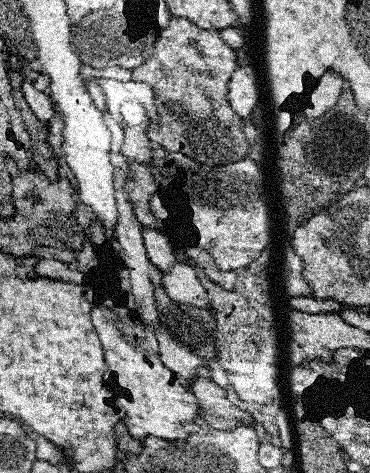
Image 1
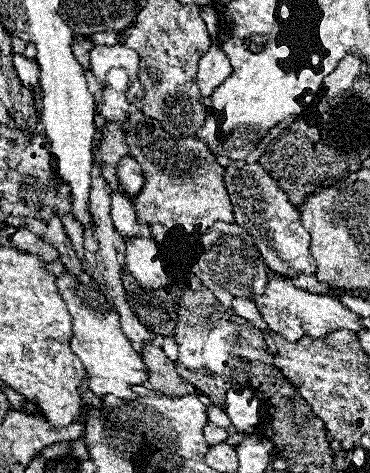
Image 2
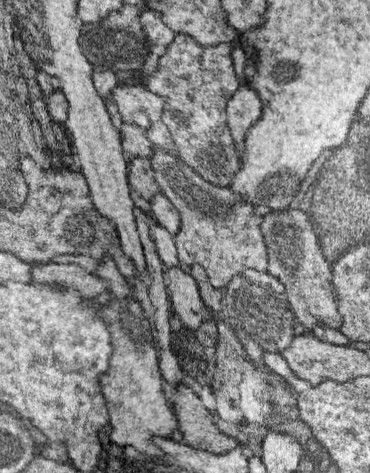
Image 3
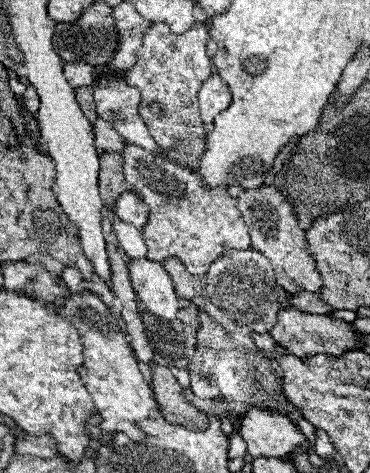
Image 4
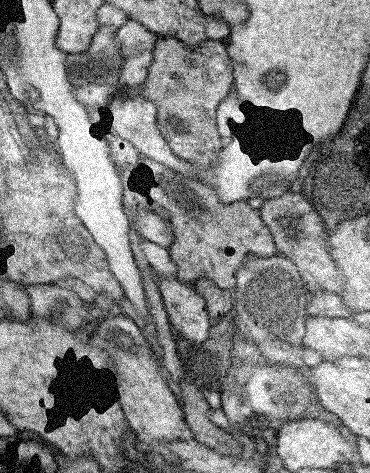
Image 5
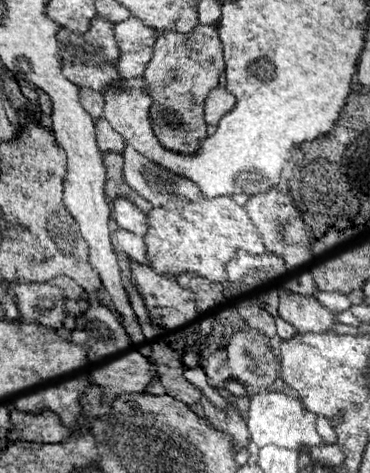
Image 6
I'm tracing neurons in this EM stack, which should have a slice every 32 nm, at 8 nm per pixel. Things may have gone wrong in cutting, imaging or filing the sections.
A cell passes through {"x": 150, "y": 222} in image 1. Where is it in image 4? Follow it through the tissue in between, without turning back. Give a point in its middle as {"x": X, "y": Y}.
{"x": 113, "y": 183}

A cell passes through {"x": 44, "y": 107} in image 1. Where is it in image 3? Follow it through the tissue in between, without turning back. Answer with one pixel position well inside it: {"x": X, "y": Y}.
{"x": 57, "y": 106}

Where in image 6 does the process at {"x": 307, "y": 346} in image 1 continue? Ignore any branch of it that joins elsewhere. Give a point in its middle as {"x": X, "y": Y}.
{"x": 306, "y": 314}

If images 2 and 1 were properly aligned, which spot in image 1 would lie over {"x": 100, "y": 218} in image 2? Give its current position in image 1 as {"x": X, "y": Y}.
{"x": 131, "y": 247}

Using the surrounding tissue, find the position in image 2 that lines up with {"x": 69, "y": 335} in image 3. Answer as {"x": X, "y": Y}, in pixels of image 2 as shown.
{"x": 31, "y": 303}

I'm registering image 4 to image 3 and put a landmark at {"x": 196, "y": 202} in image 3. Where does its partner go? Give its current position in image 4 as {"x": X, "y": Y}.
{"x": 169, "y": 192}

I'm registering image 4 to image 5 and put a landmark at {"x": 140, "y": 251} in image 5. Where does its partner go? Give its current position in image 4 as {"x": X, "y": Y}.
{"x": 111, "y": 228}

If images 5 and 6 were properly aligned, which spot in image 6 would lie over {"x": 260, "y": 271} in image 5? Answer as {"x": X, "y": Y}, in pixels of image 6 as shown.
{"x": 252, "y": 269}

